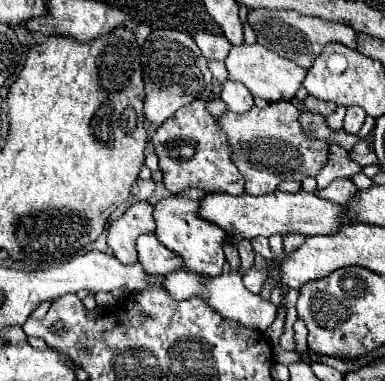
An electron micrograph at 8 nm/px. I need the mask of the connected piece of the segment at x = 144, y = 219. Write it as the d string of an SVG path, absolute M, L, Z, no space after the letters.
M139 201L131 205L119 219L111 221L109 225L109 247L115 251L115 257L123 265L131 265L137 261L135 241L143 233L153 233L155 219L153 219L153 207L145 201Z

